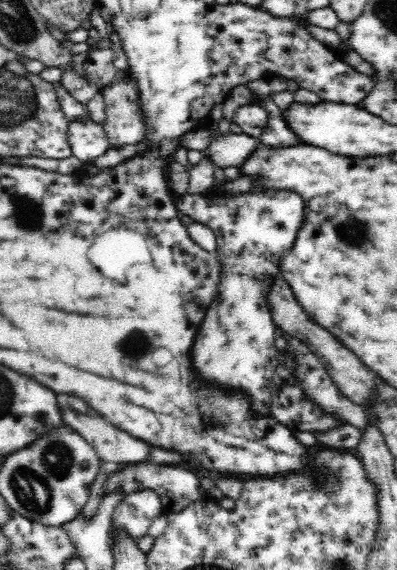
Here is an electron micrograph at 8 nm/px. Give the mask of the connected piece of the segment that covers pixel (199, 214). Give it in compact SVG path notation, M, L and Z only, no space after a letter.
M216 191L214 195L202 193L202 195L174 195L174 207L180 217L188 215L194 223L206 225L214 231L218 239L218 257L224 269L222 285L218 297L212 301L208 307L208 313L204 317L204 323L200 325L194 343L190 347L190 367L192 373L196 375L198 381L204 381L206 385L220 389L220 391L230 391L230 393L244 393L250 401L250 415L252 417L268 417L270 415L270 403L272 403L272 377L274 371L278 369L278 353L274 349L274 339L276 339L276 323L272 315L266 309L266 297L268 289L264 279L270 275L278 273L278 257L284 253L296 235L296 229L304 223L302 213L304 213L304 201L298 193L294 191L262 191L262 193L242 193L236 197L230 197L222 191Z

